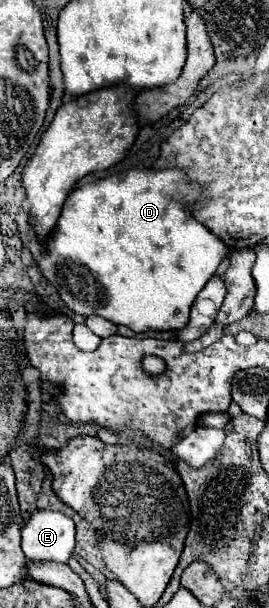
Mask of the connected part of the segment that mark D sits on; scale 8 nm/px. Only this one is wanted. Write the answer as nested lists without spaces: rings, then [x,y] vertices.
[[[133,168],[123,174],[111,174],[103,180],[75,188],[67,196],[61,216],[49,236],[37,240],[35,232],[29,230],[25,246],[31,250],[41,274],[57,288],[63,304],[71,312],[85,318],[97,314],[113,324],[123,324],[133,332],[175,332],[187,326],[193,300],[229,252],[227,246],[191,214],[191,208],[201,194],[201,184],[185,180],[185,174],[179,168]]]

